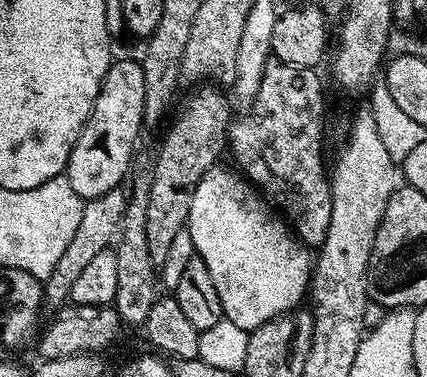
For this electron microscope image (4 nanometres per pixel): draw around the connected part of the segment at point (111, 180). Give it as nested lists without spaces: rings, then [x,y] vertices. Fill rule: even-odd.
[[[115,59],[109,70],[106,71],[106,76],[102,79],[102,89],[98,92],[98,97],[94,103],[94,108],[90,112],[90,118],[86,121],[85,128],[82,129],[80,135],[78,135],[78,140],[74,144],[74,149],[72,154],[68,158],[66,163],[65,175],[72,182],[72,190],[76,190],[76,194],[80,194],[83,201],[91,200],[96,198],[100,194],[108,194],[108,190],[119,187],[123,182],[122,179],[127,179],[128,173],[132,168],[132,161],[135,159],[136,153],[134,153],[134,143],[138,140],[138,131],[143,131],[144,125],[142,122],[142,115],[144,114],[144,70],[142,69],[141,63],[137,59],[134,60],[118,60]]]

